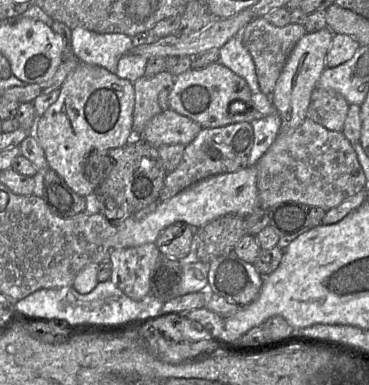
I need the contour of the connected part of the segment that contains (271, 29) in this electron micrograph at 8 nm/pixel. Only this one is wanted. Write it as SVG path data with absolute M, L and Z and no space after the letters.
M264 17L254 18L241 31L240 36L242 42L253 59L259 87L262 93L268 96L273 94L277 80L290 53L300 38L306 33L302 25L291 23L284 27L277 27Z

